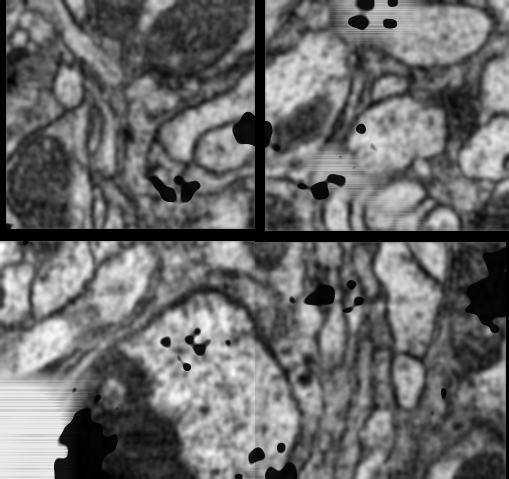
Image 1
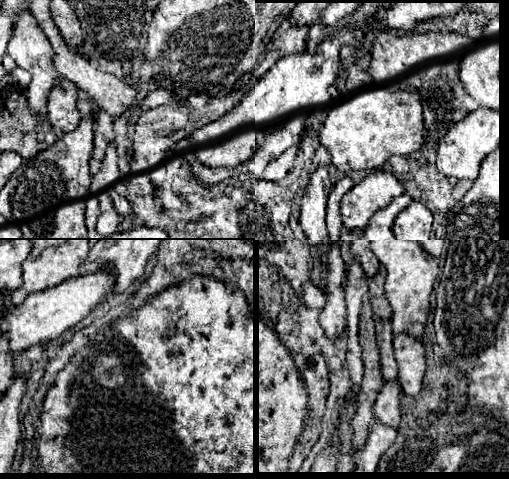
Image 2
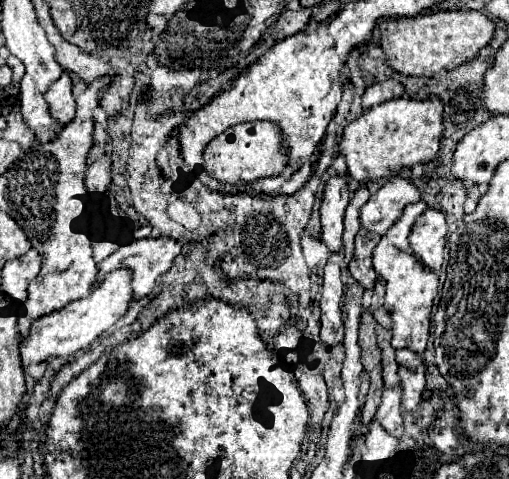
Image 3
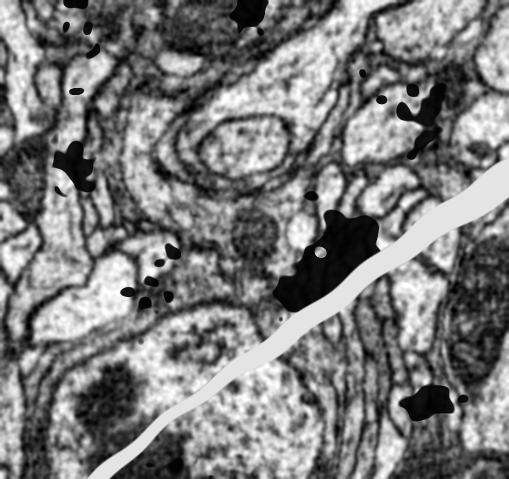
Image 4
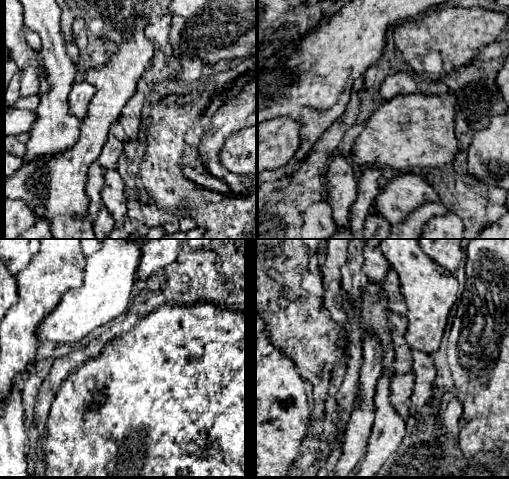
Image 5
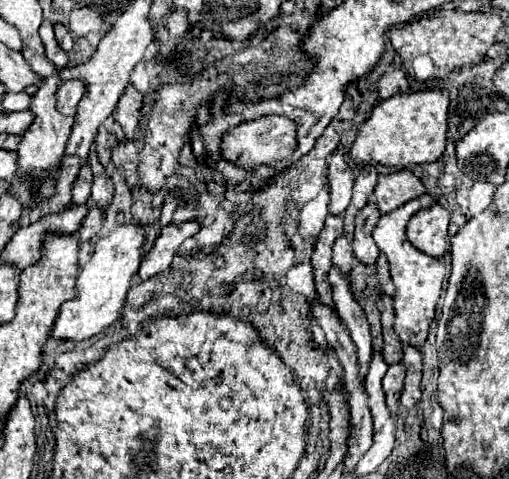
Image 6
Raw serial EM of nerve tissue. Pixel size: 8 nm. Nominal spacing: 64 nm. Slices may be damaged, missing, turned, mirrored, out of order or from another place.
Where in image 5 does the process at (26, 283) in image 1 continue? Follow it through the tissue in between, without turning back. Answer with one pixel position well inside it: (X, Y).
(16, 247)

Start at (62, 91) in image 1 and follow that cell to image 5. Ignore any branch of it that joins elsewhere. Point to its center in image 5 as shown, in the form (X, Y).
(79, 98)

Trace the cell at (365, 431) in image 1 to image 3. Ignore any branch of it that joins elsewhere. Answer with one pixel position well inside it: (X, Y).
(389, 413)

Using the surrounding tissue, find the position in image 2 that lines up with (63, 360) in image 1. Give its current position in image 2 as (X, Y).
(58, 335)

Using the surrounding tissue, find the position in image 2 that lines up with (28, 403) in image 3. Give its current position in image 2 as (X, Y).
(22, 386)

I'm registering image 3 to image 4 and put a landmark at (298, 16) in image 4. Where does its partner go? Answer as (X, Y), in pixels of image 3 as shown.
(297, 15)

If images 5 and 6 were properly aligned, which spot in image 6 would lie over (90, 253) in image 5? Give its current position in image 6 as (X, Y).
(88, 263)

